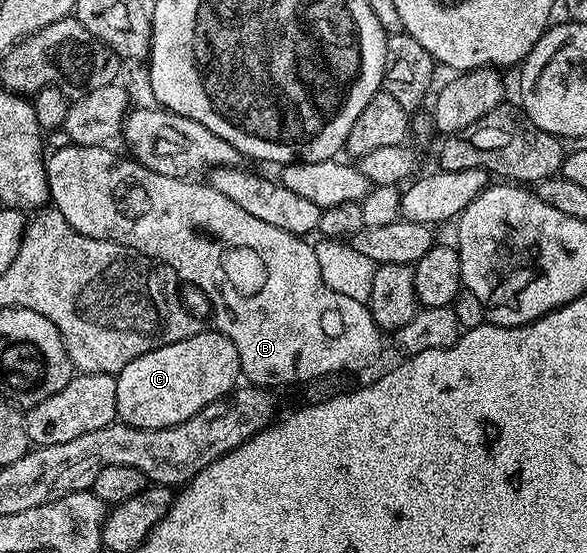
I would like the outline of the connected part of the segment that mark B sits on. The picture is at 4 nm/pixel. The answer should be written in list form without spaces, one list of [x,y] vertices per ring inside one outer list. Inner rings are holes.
[[[106,144],[98,146],[65,145],[60,147],[51,158],[49,155],[45,159],[46,179],[53,209],[60,211],[64,220],[68,220],[68,224],[72,224],[72,228],[76,228],[76,232],[80,232],[84,236],[131,246],[133,250],[138,250],[141,254],[146,254],[150,258],[172,267],[183,283],[191,282],[196,289],[203,290],[207,300],[210,301],[211,308],[214,309],[215,323],[213,322],[213,325],[218,333],[228,336],[236,344],[236,352],[240,360],[240,374],[247,383],[267,388],[279,388],[278,386],[286,386],[289,382],[310,382],[313,378],[324,377],[325,374],[338,374],[341,370],[362,370],[381,352],[384,334],[374,323],[369,305],[360,300],[352,300],[349,296],[342,296],[338,292],[332,292],[332,288],[328,288],[324,284],[324,276],[320,276],[320,263],[316,261],[314,247],[305,237],[292,232],[284,232],[284,228],[272,228],[272,224],[264,224],[264,220],[256,220],[256,216],[244,212],[244,208],[240,208],[240,204],[232,204],[232,200],[228,200],[228,196],[220,196],[220,192],[216,192],[216,188],[212,188],[205,181],[160,176],[160,172],[152,172],[148,168],[144,168],[139,162],[134,161],[133,157],[121,158],[120,155],[113,154],[109,150],[111,147]]]

